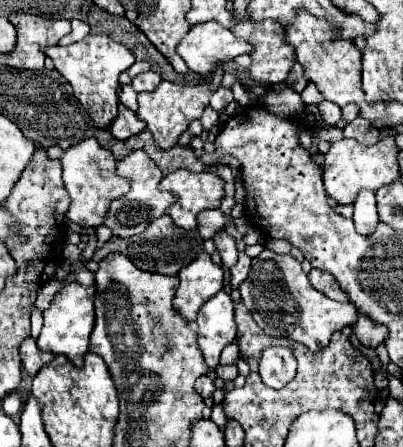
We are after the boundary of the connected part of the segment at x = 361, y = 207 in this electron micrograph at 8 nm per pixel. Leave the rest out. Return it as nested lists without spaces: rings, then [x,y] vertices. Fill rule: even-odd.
[[[361,190],[355,198],[355,228],[359,234],[371,234],[375,226],[379,224],[377,218],[377,204],[375,204],[375,192],[371,190]]]

